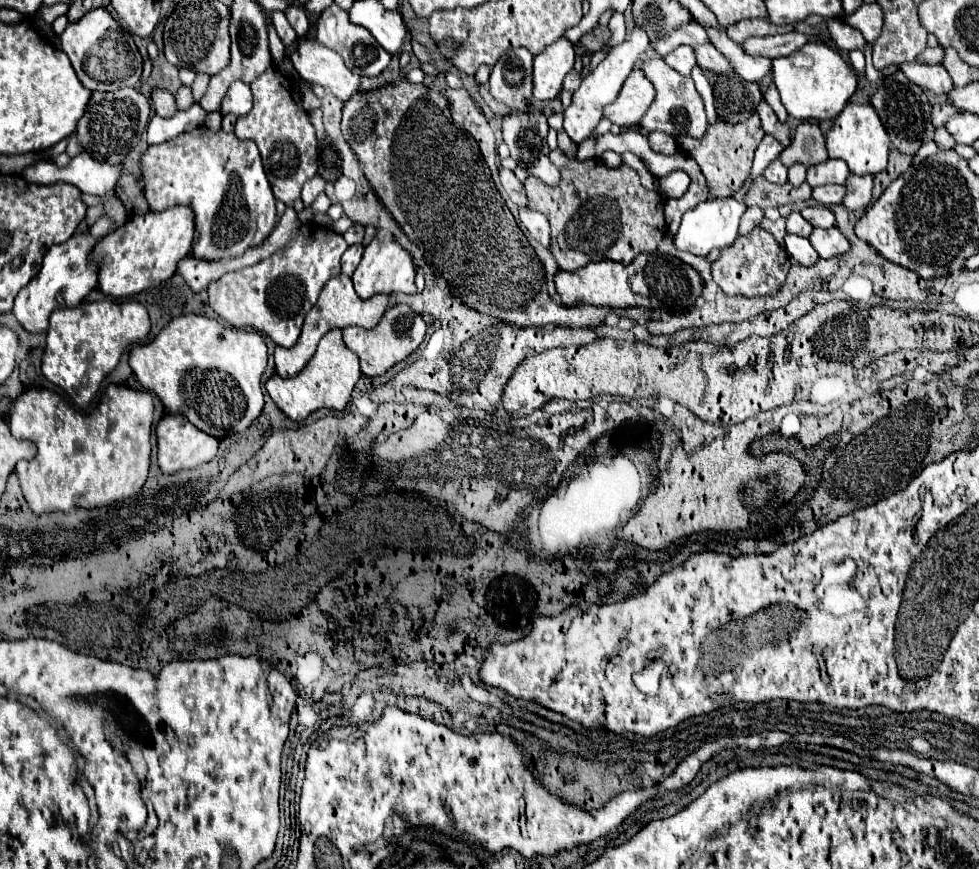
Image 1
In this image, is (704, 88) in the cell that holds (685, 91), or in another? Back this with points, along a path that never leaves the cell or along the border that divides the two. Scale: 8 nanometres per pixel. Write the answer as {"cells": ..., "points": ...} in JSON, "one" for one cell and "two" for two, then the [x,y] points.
{"cells":"two","points":[[691,77],[697,91],[703,98],[710,124]]}

